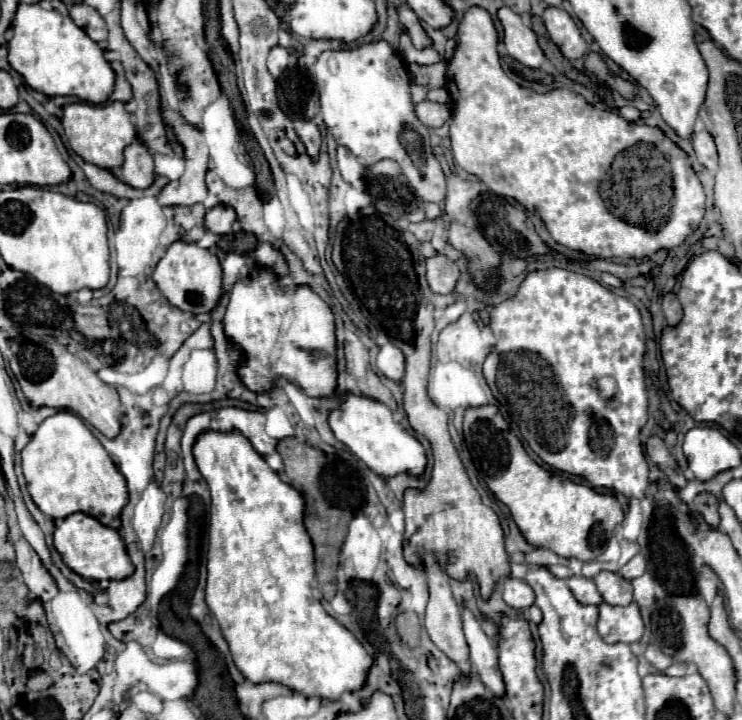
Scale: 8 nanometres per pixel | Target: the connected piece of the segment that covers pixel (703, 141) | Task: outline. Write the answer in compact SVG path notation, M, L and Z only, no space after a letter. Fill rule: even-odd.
M699 131L693 135L693 149L695 149L695 155L699 159L699 163L715 173L717 171L717 149L715 149L715 141L713 137L707 133L707 131Z

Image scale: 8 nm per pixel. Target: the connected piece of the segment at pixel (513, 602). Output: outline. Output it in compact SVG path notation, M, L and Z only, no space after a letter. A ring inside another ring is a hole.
M507 577L503 579L503 601L517 611L525 611L533 605L535 593L531 593L531 585L527 585L525 581Z

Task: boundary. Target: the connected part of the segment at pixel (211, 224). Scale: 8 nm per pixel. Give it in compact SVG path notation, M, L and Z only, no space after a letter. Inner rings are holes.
M217 205L205 215L205 227L217 235L225 235L231 231L235 219L237 219L235 209L231 209L227 205Z

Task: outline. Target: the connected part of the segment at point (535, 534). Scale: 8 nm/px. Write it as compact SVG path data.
M495 405L469 407L465 411L463 435L481 479L493 495L509 507L527 543L549 549L559 557L575 557L579 561L593 561L601 555L615 525L623 521L623 509L613 495L595 493L587 485L573 483L571 479L539 467L511 433Z

